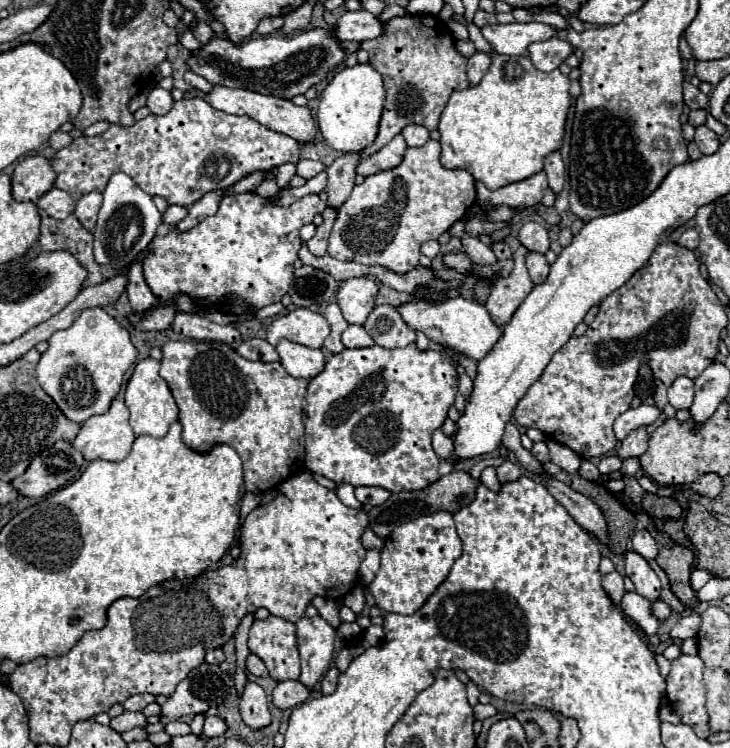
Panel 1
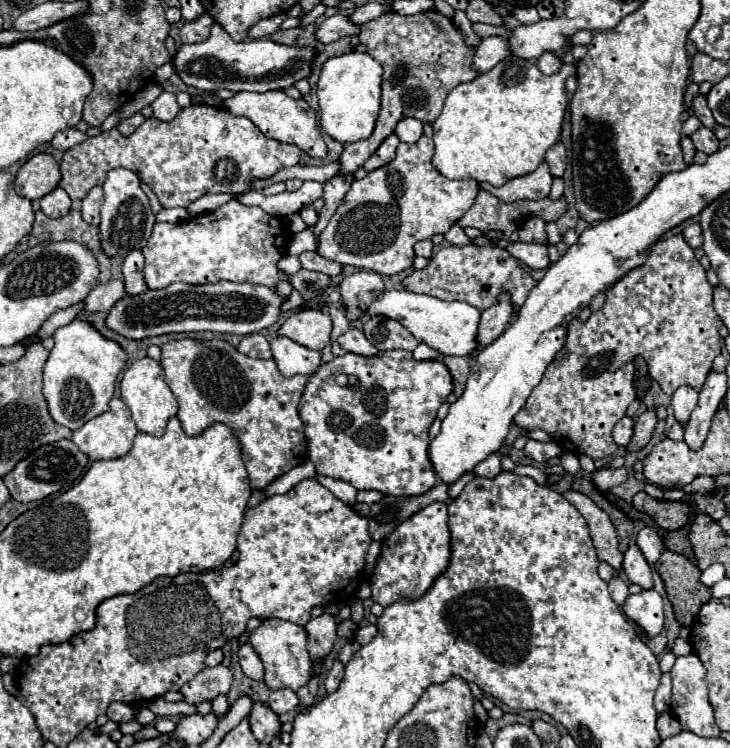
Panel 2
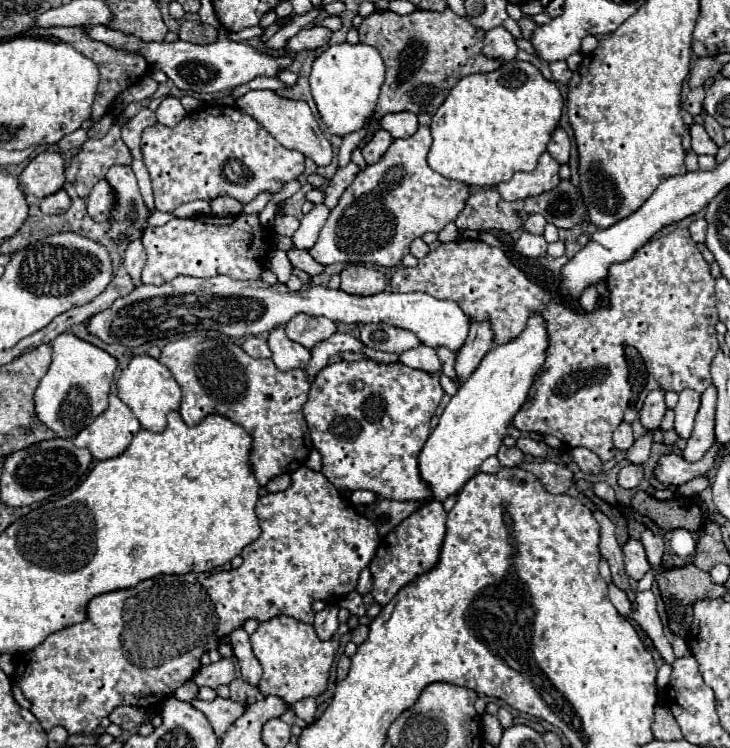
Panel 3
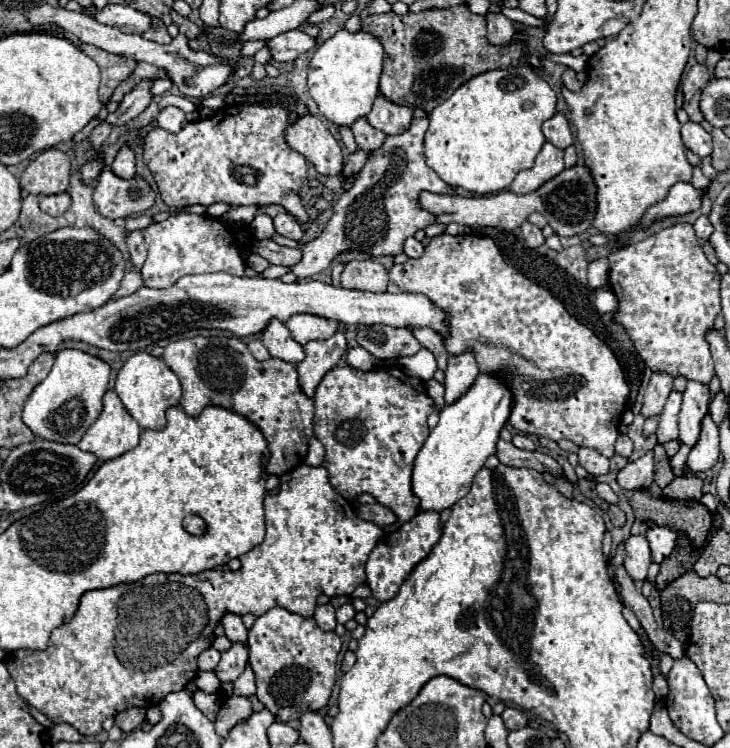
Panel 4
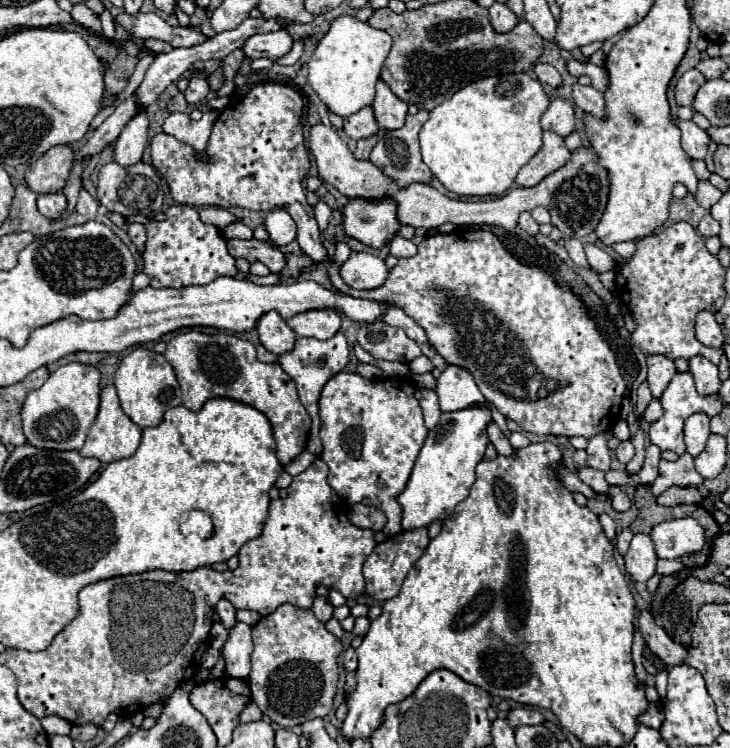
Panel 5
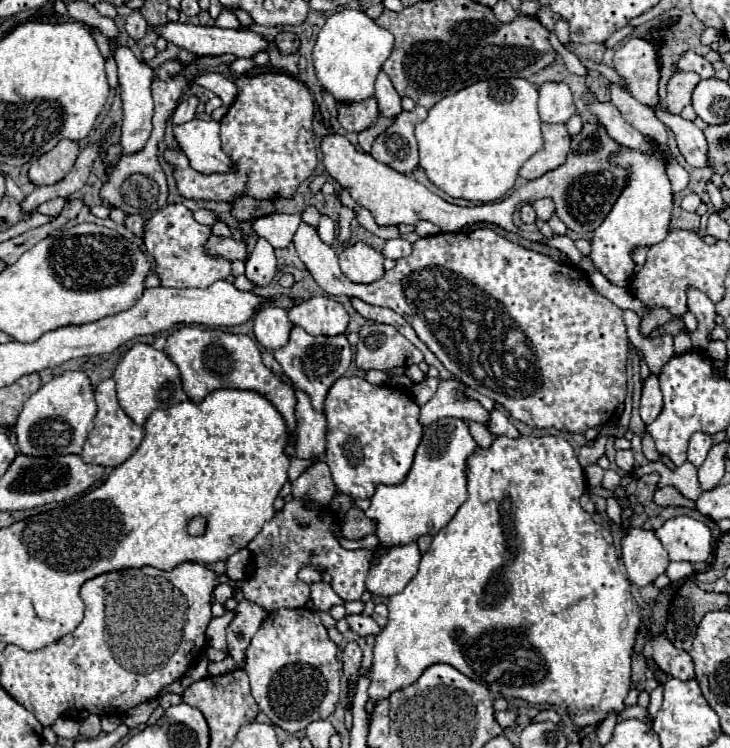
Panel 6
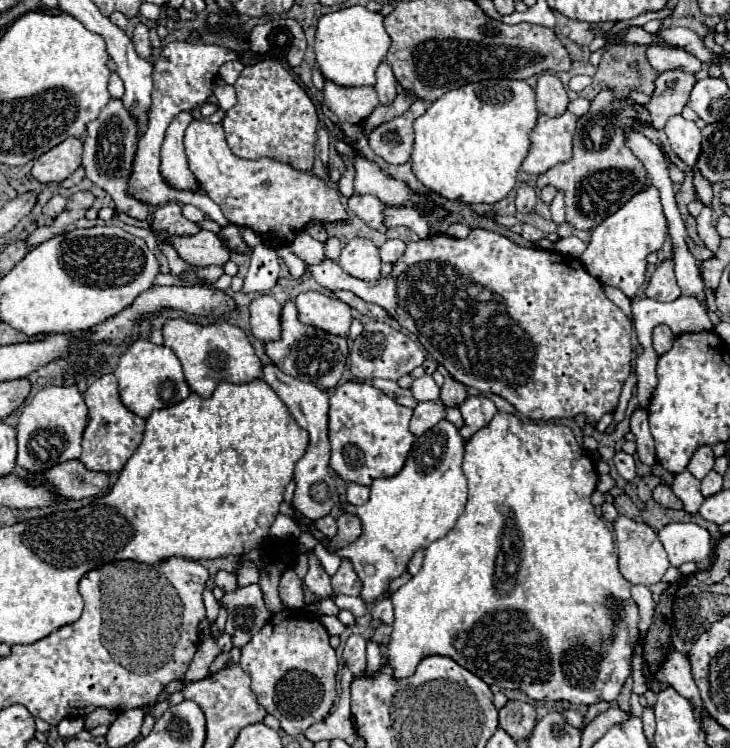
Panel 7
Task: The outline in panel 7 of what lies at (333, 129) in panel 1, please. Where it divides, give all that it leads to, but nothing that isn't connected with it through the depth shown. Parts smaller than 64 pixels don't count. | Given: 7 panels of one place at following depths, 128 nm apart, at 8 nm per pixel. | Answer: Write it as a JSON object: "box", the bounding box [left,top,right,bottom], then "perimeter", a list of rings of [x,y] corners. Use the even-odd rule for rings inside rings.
{"box":[316,6,390,88],"perimeter":[[[348,6],[336,12],[324,14],[318,20],[316,30],[316,64],[322,76],[338,86],[358,88],[358,86],[374,86],[376,84],[376,68],[384,62],[386,52],[390,48],[390,36],[382,24],[384,16],[380,12],[370,12],[364,6]]]}

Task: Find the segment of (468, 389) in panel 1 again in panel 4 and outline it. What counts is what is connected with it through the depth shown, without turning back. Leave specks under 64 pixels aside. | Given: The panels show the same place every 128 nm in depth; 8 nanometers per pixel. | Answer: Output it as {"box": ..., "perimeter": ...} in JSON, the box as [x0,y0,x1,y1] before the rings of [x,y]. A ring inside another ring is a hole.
{"box":[412,328,450,370],"perimeter":[[[414,328],[412,332],[414,332],[414,336],[418,338],[418,342],[436,356],[438,368],[440,368],[440,370],[446,370],[446,364],[448,364],[448,356],[450,356],[450,354],[448,354],[448,350],[446,350],[446,346],[444,346],[444,338],[442,338],[440,334],[432,332],[430,328]]]}

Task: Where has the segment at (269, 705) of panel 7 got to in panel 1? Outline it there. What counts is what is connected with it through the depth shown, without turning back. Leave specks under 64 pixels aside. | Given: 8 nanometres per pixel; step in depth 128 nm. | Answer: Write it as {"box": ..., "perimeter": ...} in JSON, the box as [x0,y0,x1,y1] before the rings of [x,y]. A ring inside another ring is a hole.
{"box":[248,616,300,680],"perimeter":[[[278,616],[254,620],[248,648],[266,664],[274,680],[298,680],[300,656],[296,648],[296,626],[292,622]]]}

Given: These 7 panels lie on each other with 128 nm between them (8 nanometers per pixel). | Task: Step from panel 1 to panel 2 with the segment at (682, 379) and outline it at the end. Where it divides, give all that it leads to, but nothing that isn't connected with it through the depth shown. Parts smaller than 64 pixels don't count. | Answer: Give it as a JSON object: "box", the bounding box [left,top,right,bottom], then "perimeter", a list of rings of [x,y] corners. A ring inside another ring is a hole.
{"box":[672,386,698,424],"perimeter":[[[680,386],[674,394],[672,394],[672,408],[674,408],[674,416],[678,422],[686,424],[694,406],[698,400],[698,392],[692,386]]]}

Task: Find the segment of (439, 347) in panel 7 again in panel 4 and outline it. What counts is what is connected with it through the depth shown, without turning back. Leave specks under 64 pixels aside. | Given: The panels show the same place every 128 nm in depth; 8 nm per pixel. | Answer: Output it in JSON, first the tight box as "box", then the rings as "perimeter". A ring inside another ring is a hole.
{"box":[144,104,630,458],"perimeter":[[[282,104],[226,106],[210,118],[188,122],[176,134],[158,126],[152,128],[144,146],[144,164],[152,172],[158,194],[166,206],[210,206],[214,202],[226,202],[230,206],[280,204],[296,216],[298,222],[306,222],[308,214],[298,192],[306,180],[308,164],[302,154],[286,144],[286,126],[288,114]],[[444,234],[432,238],[422,258],[410,258],[404,264],[394,264],[390,270],[388,292],[422,292],[436,306],[452,314],[448,322],[450,336],[444,338],[446,350],[450,354],[460,354],[466,348],[474,348],[480,372],[500,374],[506,380],[514,394],[514,406],[508,422],[516,430],[550,440],[568,438],[578,446],[598,450],[606,458],[614,456],[620,418],[630,394],[614,352],[604,340],[594,336],[590,328],[578,324],[578,320],[566,312],[564,304],[546,288],[508,266],[492,238],[476,234]]]}

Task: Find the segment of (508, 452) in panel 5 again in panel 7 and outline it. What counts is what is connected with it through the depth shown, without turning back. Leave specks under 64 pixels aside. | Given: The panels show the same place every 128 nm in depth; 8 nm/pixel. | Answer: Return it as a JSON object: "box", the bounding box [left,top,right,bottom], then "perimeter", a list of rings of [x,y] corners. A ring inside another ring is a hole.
{"box":[410,398,446,436],"perimeter":[[[440,398],[432,400],[432,402],[420,402],[414,408],[414,416],[412,416],[412,422],[410,422],[410,432],[416,434],[416,436],[422,436],[432,426],[436,426],[444,416],[446,416],[446,406]]]}

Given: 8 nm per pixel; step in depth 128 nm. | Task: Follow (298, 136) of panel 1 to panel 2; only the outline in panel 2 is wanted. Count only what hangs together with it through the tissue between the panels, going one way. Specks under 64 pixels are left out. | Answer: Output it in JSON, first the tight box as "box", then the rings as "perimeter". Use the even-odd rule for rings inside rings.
{"box":[224,92,326,158],"perimeter":[[[236,92],[232,98],[224,100],[224,108],[232,116],[246,116],[250,118],[268,138],[296,144],[300,150],[304,150],[310,156],[324,158],[326,156],[326,144],[322,140],[322,134],[316,124],[316,114],[314,110],[306,104],[306,100],[294,100],[286,96],[284,92]]]}

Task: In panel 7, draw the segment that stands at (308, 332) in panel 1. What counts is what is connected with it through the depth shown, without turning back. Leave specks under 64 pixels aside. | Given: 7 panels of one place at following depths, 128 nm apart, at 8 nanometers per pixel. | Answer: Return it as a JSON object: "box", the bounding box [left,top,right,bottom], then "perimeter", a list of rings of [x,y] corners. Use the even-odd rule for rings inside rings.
{"box":[296,292,352,336],"perimeter":[[[302,292],[296,298],[296,308],[302,324],[310,324],[336,336],[348,336],[352,312],[342,300],[324,292]]]}

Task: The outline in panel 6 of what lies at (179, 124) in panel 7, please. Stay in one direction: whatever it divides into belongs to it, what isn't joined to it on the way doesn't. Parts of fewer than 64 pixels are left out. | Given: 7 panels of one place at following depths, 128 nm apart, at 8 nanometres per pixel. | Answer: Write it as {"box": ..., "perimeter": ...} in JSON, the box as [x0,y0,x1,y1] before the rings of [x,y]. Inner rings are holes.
{"box":[174,96,200,124],"perimeter":[[[190,96],[190,98],[182,100],[182,102],[178,104],[176,112],[174,112],[174,124],[184,124],[184,122],[192,120],[194,114],[196,114],[198,104],[200,104],[200,98],[198,98],[198,96]]]}

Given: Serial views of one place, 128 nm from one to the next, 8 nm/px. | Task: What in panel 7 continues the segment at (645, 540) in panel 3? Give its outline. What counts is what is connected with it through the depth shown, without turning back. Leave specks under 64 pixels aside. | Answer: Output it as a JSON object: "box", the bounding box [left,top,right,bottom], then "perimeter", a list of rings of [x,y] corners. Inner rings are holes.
{"box":[658,522,712,566],"perimeter":[[[694,522],[666,524],[658,532],[658,538],[668,552],[672,566],[680,566],[684,562],[700,562],[712,552],[708,530]]]}

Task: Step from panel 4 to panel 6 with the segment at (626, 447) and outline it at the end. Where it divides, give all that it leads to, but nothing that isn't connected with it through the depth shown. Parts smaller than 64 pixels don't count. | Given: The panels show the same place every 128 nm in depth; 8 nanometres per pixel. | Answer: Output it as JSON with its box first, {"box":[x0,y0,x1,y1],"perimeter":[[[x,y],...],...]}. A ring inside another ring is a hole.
{"box":[616,450,634,472],"perimeter":[[[618,450],[618,452],[616,452],[616,464],[618,464],[624,472],[630,472],[630,470],[634,468],[632,450]]]}

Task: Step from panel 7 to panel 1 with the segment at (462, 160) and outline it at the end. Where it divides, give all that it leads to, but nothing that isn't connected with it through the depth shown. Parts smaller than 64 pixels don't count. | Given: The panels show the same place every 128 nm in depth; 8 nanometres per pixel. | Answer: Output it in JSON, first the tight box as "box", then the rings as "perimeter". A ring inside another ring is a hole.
{"box":[438,50,570,190],"perimeter":[[[492,50],[488,54],[492,56],[492,64],[486,76],[480,84],[470,86],[464,92],[454,92],[450,96],[450,102],[442,112],[438,130],[442,134],[442,164],[446,168],[464,168],[474,176],[474,180],[480,180],[486,184],[486,188],[496,190],[540,172],[544,158],[550,152],[562,148],[564,122],[570,108],[570,78],[560,70],[552,70],[548,74],[536,70],[528,56],[500,56]]]}

